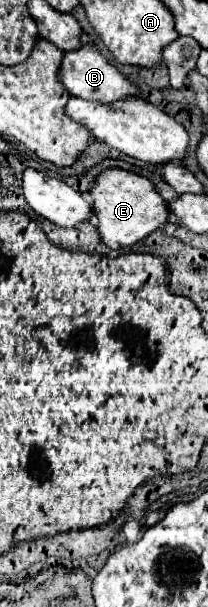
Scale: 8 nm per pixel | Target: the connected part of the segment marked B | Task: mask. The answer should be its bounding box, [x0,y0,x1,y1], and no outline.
[59,44,141,104]

